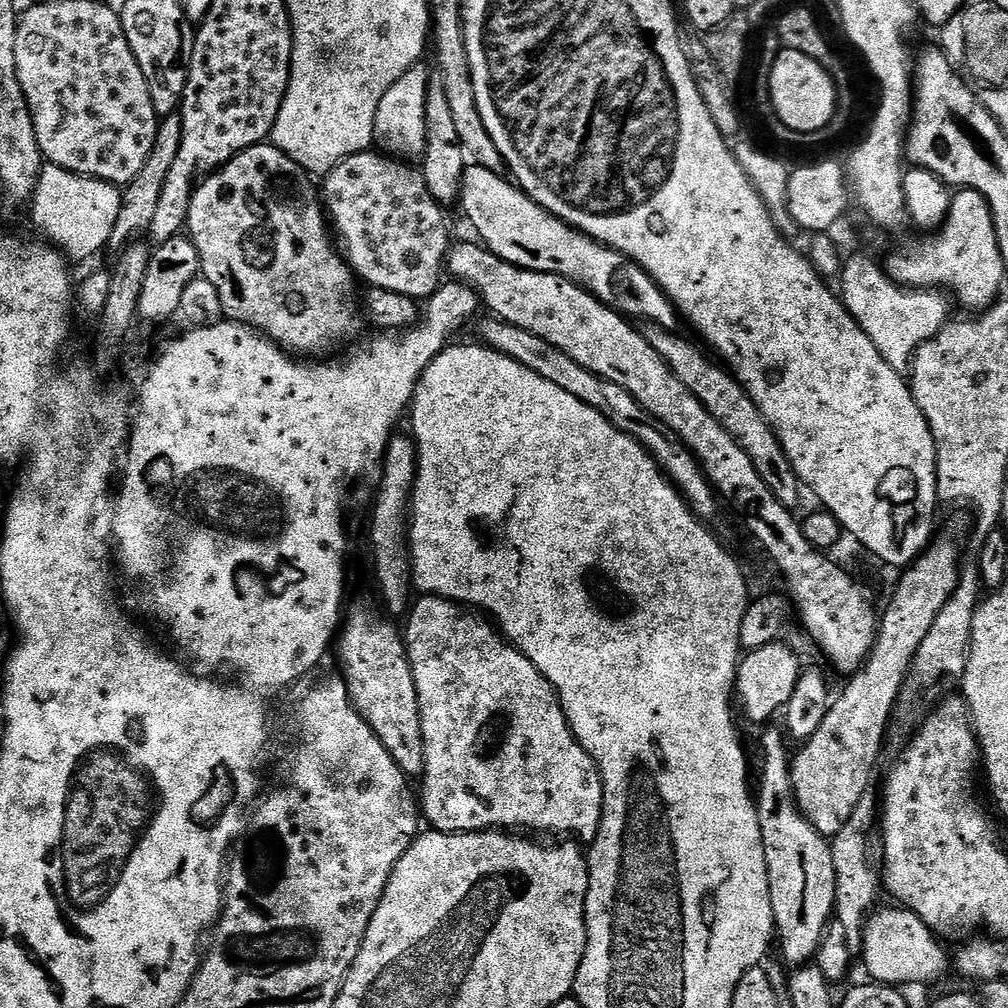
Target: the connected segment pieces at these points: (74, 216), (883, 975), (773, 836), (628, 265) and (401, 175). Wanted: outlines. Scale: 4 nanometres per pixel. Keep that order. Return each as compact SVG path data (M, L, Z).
M45 163L40 170L40 177L36 183L36 189L32 195L30 201L30 209L32 208L32 220L38 227L44 231L43 239L47 243L51 244L53 248L64 253L65 257L69 261L75 262L75 260L88 260L95 252L105 251L108 248L108 239L110 234L114 230L114 222L118 222L118 210L120 209L120 194L121 189L115 184L106 182L105 180L95 180L93 176L80 176L77 172L71 172L70 170L62 170L62 166L54 166L53 164Z
M903 906L881 907L873 911L868 917L868 923L862 933L862 953L864 952L864 968L869 972L871 979L878 984L889 986L904 986L900 984L932 984L944 976L944 971L950 968L950 956L944 953L944 948L939 944L937 933L927 928L924 923Z
M769 727L760 744L764 747L764 785L754 799L762 830L762 846L766 850L766 866L770 882L770 902L776 919L776 936L780 940L783 963L803 966L815 961L824 934L836 910L836 871L829 837L823 836L802 814L796 803L792 781L793 753L784 745L783 731Z
M473 167L470 174L465 175L460 183L459 203L464 204L464 212L472 223L472 228L477 232L479 243L492 252L499 260L513 264L519 268L525 268L531 272L549 272L555 276L565 276L567 280L573 280L615 312L619 312L625 318L637 316L640 322L651 322L667 328L675 329L678 321L678 313L668 301L668 295L652 280L652 275L644 268L639 268L633 260L627 259L613 248L607 248L599 244L592 237L577 232L557 216L552 216L542 206L538 206L515 183L509 182L499 172L491 172L485 168Z
M369 150L359 152L350 158L346 158L336 168L333 168L327 176L322 180L322 203L326 209L326 215L330 221L331 227L334 229L335 239L338 241L338 247L345 260L348 261L348 267L361 281L365 280L365 285L373 288L381 288L382 290L394 290L394 294L406 294L412 300L417 302L427 301L429 296L432 296L437 288L442 283L442 269L446 264L446 257L450 247L450 239L448 240L448 224L444 221L441 205L436 203L436 199L430 194L430 190L424 181L423 171L416 172L411 163L401 162L388 155L383 155L379 151Z

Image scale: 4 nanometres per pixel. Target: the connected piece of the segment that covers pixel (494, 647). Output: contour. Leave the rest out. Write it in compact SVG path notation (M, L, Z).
M424 594L421 597L420 601L417 599L411 605L410 611L407 613L408 628L406 627L404 632L404 643L408 646L408 661L414 674L414 686L418 690L422 738L426 750L426 762L422 777L425 792L421 791L418 796L423 819L427 823L429 820L432 823L429 825L438 832L486 832L533 828L536 832L569 832L572 835L569 837L580 842L595 840L600 829L600 819L604 813L604 783L600 777L600 771L596 768L596 763L590 758L590 754L586 754L584 747L576 741L568 719L564 717L560 698L556 695L556 689L553 688L552 683L536 669L534 662L527 660L514 645L508 643L507 639L483 615L467 616L464 613L467 611L461 605L446 601L441 596Z

